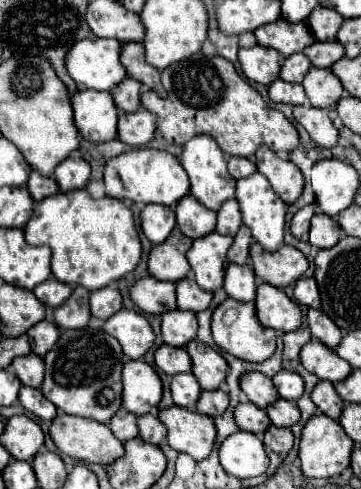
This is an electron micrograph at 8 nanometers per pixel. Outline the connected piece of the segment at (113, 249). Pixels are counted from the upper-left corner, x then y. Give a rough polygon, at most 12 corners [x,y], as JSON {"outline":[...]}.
{"outline":[[86,189],[38,201],[24,233],[90,291],[142,255],[132,211]]}

